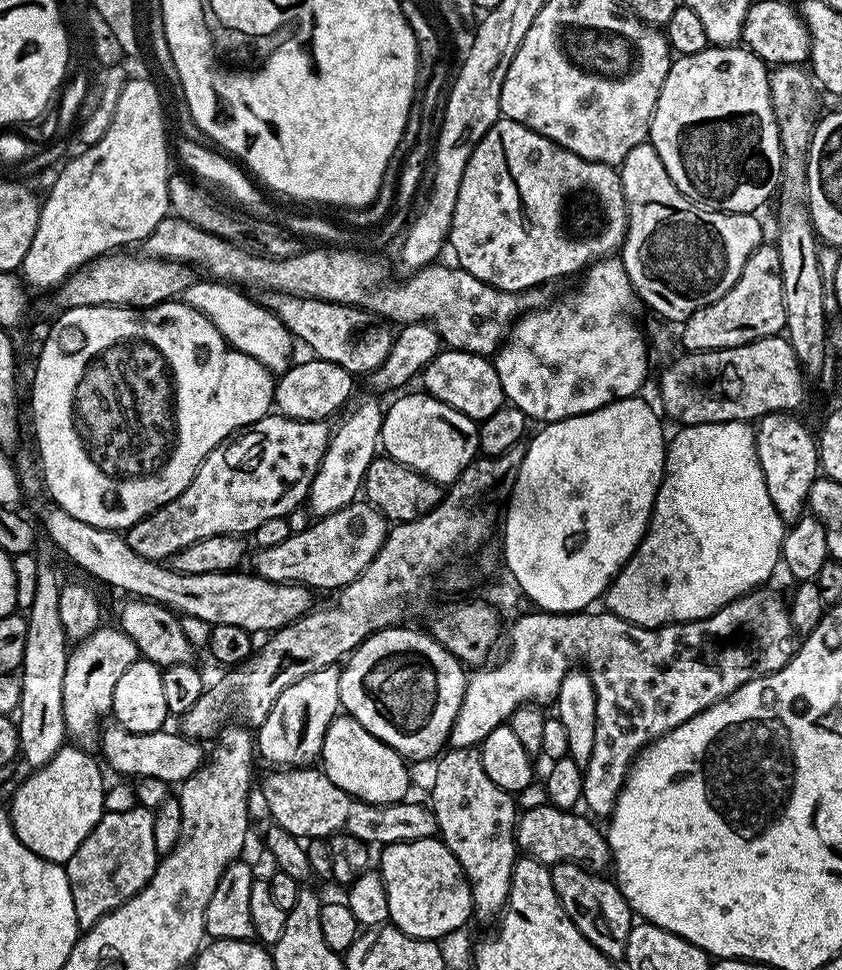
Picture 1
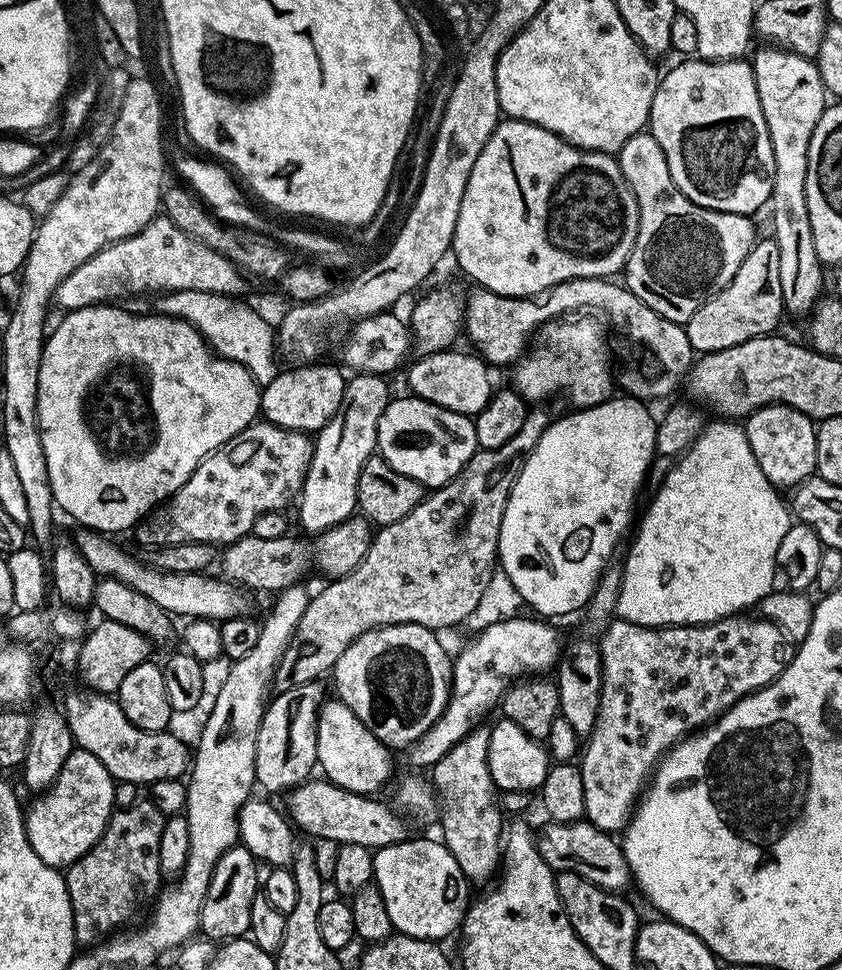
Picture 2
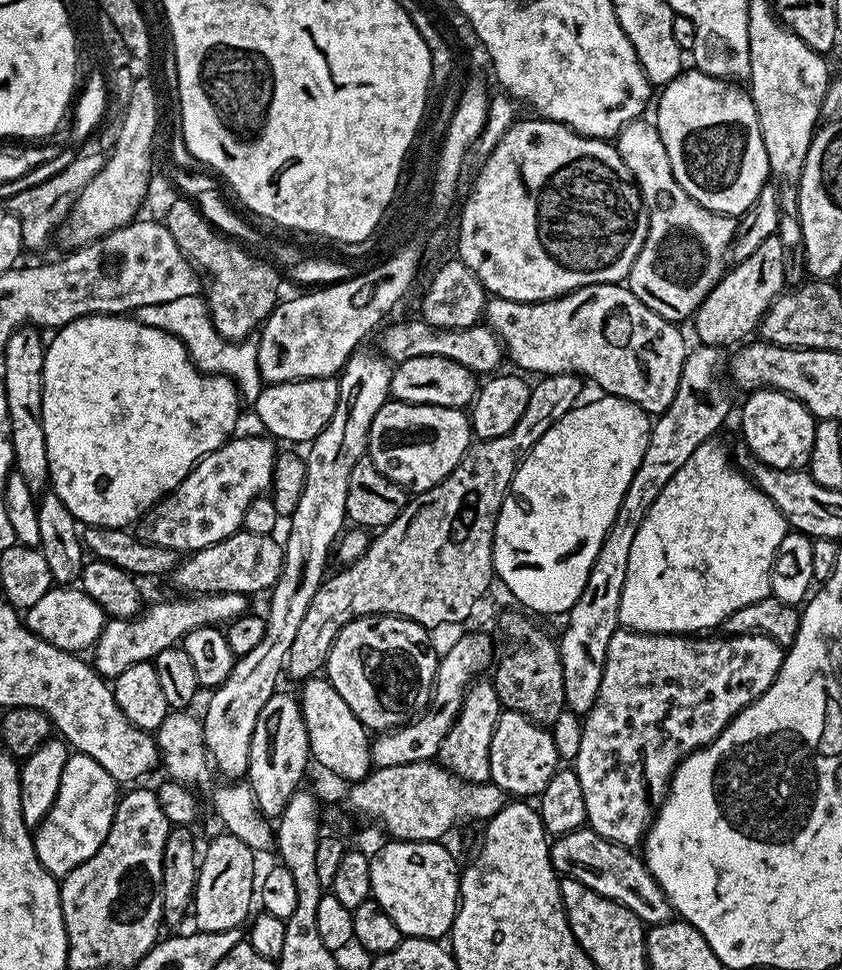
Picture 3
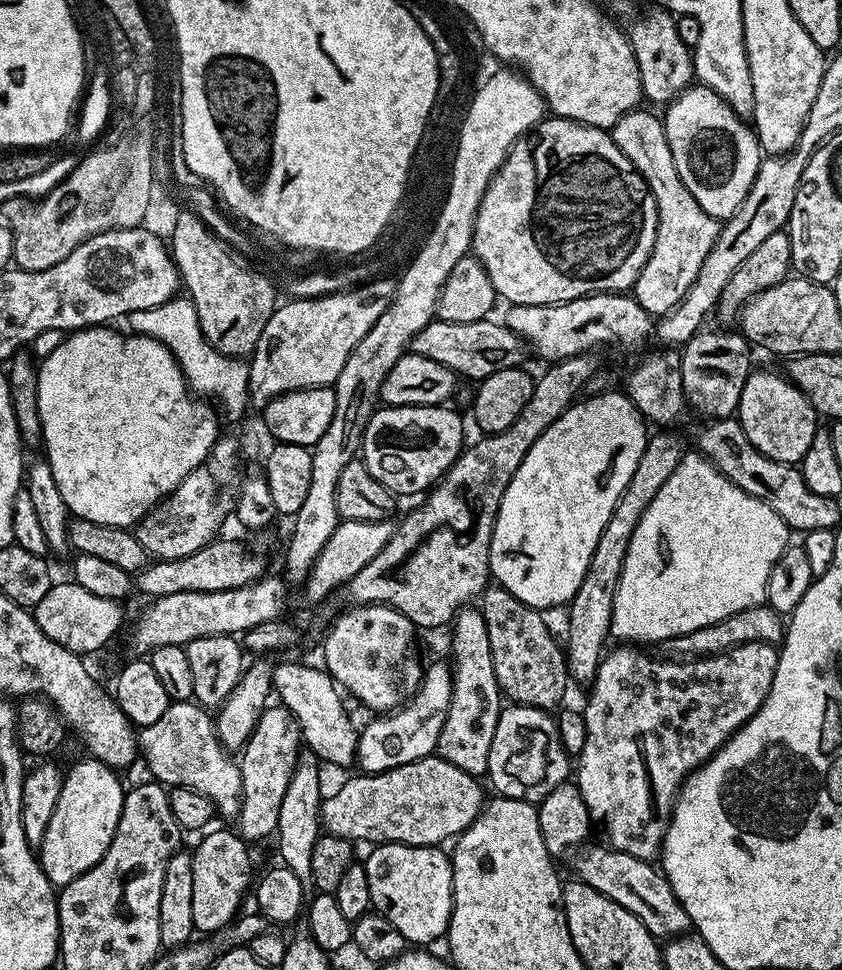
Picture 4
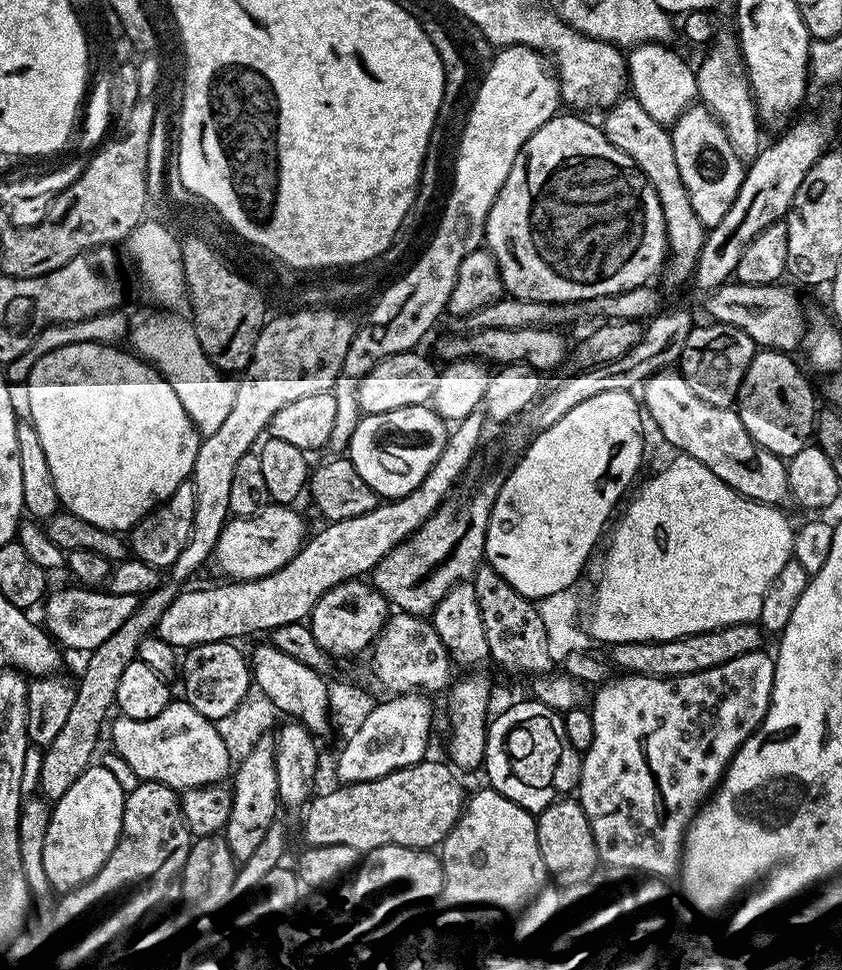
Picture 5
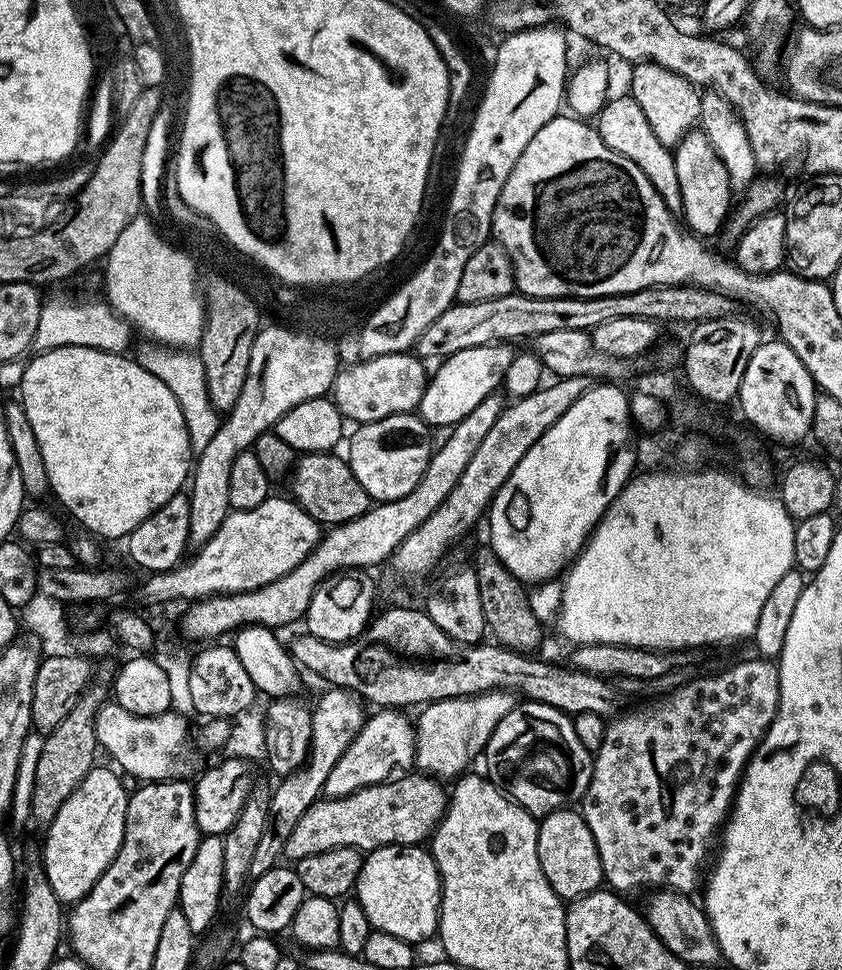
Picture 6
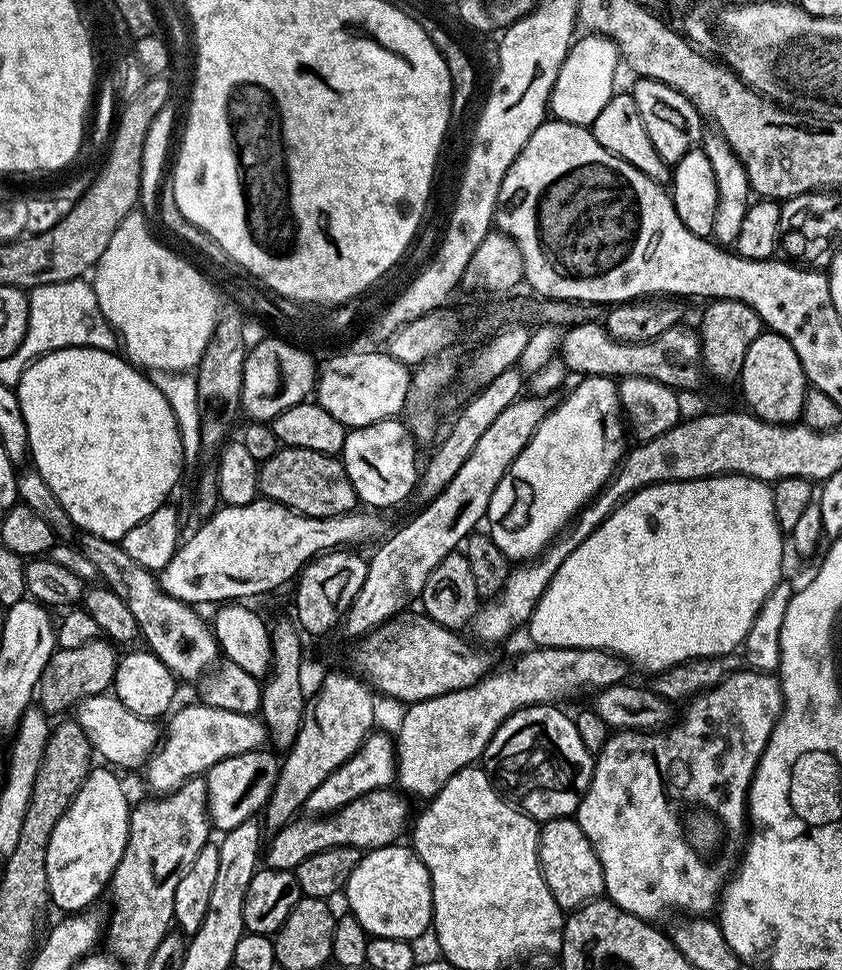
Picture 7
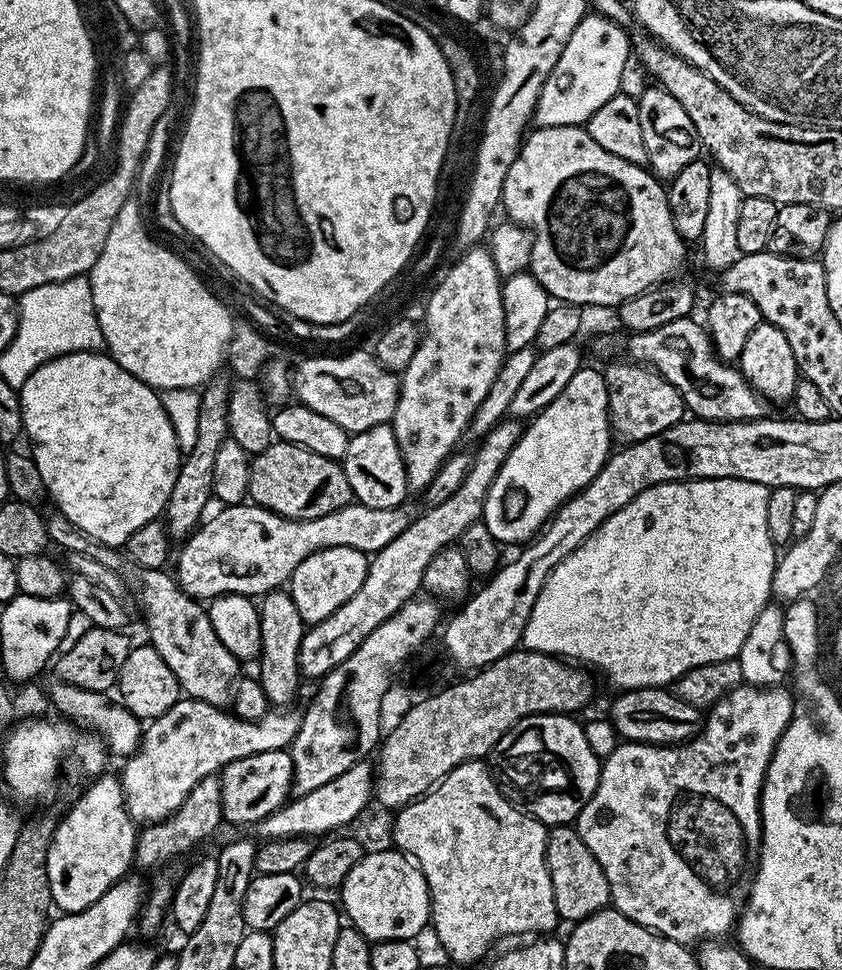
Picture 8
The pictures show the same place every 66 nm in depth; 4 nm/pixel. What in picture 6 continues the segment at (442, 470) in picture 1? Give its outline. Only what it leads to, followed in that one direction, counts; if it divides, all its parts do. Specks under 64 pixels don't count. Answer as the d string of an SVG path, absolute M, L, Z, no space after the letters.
M399 412L369 424L361 424L355 430L356 441L346 451L346 459L354 470L354 478L362 482L366 494L376 502L397 500L410 494L410 490L418 486L432 459L434 440L428 437L429 426L419 415Z

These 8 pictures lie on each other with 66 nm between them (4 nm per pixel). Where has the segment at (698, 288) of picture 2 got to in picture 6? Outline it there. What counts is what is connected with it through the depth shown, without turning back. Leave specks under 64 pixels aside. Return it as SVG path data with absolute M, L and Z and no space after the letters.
M631 94L616 97L613 95L595 117L594 127L599 132L602 142L610 146L610 150L622 154L622 158L630 158L630 162L634 162L634 166L638 166L642 174L650 178L654 190L658 190L664 205L672 213L681 211L682 194L678 186L678 170L673 149L658 142L658 136L654 134L654 130L650 130L650 122L646 122L646 114L642 114L642 106L638 106L638 102Z

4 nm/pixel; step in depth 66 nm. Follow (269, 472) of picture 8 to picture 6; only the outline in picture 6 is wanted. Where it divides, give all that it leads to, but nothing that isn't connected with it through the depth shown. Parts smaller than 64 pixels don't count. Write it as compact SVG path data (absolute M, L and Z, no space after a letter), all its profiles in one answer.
M309 452L301 455L292 465L291 499L300 504L302 510L321 526L345 524L358 518L372 507L374 501L366 494L362 482L354 478L354 470L343 455L332 452Z

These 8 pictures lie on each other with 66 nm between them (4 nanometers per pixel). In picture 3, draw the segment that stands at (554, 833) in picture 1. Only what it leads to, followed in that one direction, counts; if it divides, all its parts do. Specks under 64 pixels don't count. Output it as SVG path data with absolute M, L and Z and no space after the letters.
M587 826L555 837L551 841L550 851L556 873L561 877L582 882L582 886L590 886L590 890L626 906L639 918L641 924L665 924L667 920L673 919L672 903L650 874L639 851L610 842Z

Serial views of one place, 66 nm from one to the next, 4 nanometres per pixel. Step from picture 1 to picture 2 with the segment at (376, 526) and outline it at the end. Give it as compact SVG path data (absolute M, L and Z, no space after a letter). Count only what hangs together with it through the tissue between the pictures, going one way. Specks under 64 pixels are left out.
M353 514L338 526L319 533L312 548L304 540L295 540L292 534L282 538L258 538L254 535L243 536L240 540L231 541L225 552L218 556L219 575L233 584L256 592L272 592L279 594L283 588L301 583L305 578L304 571L311 566L312 560L320 567L324 578L335 578L350 574L362 558L366 558L366 550L372 545L374 528L363 515Z

